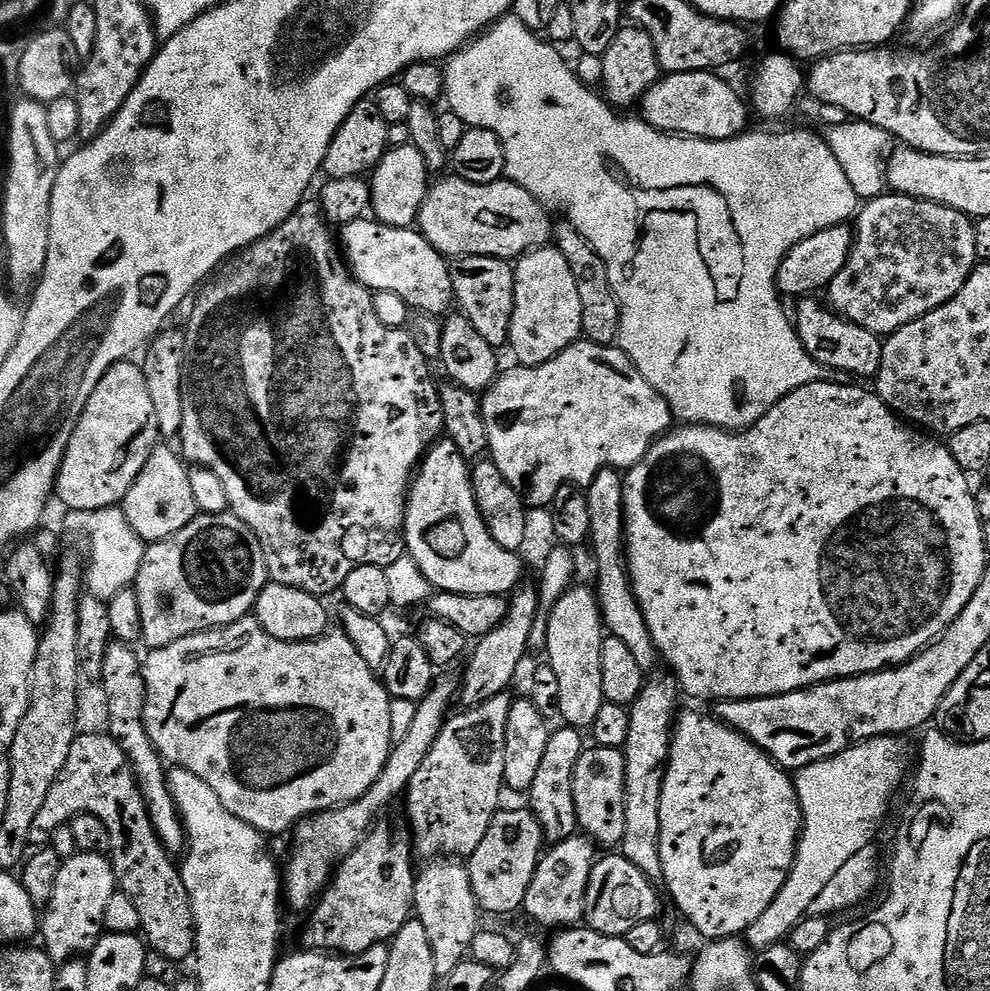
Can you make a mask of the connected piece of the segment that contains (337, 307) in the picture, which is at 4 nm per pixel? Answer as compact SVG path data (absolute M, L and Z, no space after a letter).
M312 198L305 199L296 207L294 214L290 214L290 218L286 218L286 222L279 224L270 235L231 257L210 282L199 289L195 300L196 305L186 327L182 430L178 448L185 461L218 474L218 482L222 482L226 489L232 515L242 518L242 522L254 530L262 546L269 581L294 586L311 596L328 598L331 592L339 593L343 589L350 570L358 570L358 566L367 564L388 568L390 562L398 562L398 558L406 555L408 546L404 523L414 473L428 449L441 439L445 431L440 389L437 382L432 381L433 365L424 357L422 350L418 350L407 327L387 328L378 319L373 292L348 271L337 237L324 219L319 203Z

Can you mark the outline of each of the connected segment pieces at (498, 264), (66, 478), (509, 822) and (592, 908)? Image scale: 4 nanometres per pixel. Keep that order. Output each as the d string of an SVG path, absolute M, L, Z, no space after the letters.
M461 256L450 264L450 282L455 303L459 311L482 334L482 339L500 350L510 338L510 318L514 314L515 267L507 260L489 256Z
M131 359L120 360L94 386L94 394L90 402L86 402L86 410L76 423L74 434L66 446L66 454L62 458L62 466L56 475L55 499L65 504L68 512L93 512L103 508L115 508L126 498L130 486L142 474L142 466L146 466L146 458L161 443L158 417L154 414L154 405L146 386L146 374L139 363L132 364Z
M527 807L507 808L496 813L494 822L490 822L490 830L486 830L486 838L482 838L478 850L466 860L480 911L492 916L508 916L523 909L530 882L534 882L536 868L546 848L544 831L536 813Z
M622 854L604 855L597 859L592 868L586 890L583 923L598 934L624 938L630 930L634 930L634 926L638 926L638 922L657 919L656 911L660 908L660 900L656 897L657 885Z

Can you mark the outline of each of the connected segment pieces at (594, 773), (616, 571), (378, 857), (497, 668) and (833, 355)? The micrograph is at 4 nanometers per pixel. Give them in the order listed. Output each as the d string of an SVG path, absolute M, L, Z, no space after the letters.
M585 747L574 774L576 822L583 835L597 845L612 850L624 841L626 834L626 758L619 748Z
M604 468L594 478L594 482L587 485L585 496L589 507L591 534L589 536L590 548L593 548L598 562L598 576L594 583L599 598L600 613L603 614L604 627L609 635L620 638L633 652L638 666L644 675L648 676L657 671L656 666L660 664L659 652L652 642L649 627L646 626L645 616L641 612L640 603L633 594L631 577L627 571L626 556L626 533L624 531L624 481L619 469Z
M373 827L366 839L336 869L326 891L307 917L308 925L304 928L305 949L341 956L357 956L379 944L388 944L398 934L398 930L402 930L402 926L406 926L406 922L413 919L418 875L417 869L412 869L413 845L409 839L407 842L398 833L380 827Z
M535 587L523 588L508 600L508 614L503 623L490 630L490 634L479 637L467 657L468 670L464 674L464 684L462 680L462 687L458 692L459 703L464 703L465 709L476 708L490 698L508 692L524 655L529 655L530 632L534 630L536 616L541 611L540 597Z
M804 298L797 304L800 305L796 312L794 308L796 332L800 335L802 346L806 346L810 358L829 368L832 373L841 372L860 382L868 382L876 377L882 366L884 346L881 337L833 312L823 299Z

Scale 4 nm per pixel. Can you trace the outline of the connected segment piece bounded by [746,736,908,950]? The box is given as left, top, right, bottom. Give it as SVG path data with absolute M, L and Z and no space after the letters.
M879 736L873 740L864 740L861 744L853 744L845 752L839 752L837 756L814 762L795 773L796 793L804 815L800 845L796 848L796 861L792 873L788 875L788 881L782 886L782 890L778 890L778 898L774 898L774 902L770 902L770 906L762 913L762 918L758 918L758 922L748 928L746 943L749 949L763 950L787 941L797 924L809 915L810 904L826 889L834 874L854 854L876 840L876 831L888 812L888 803L908 772L908 748L904 742L899 736Z

